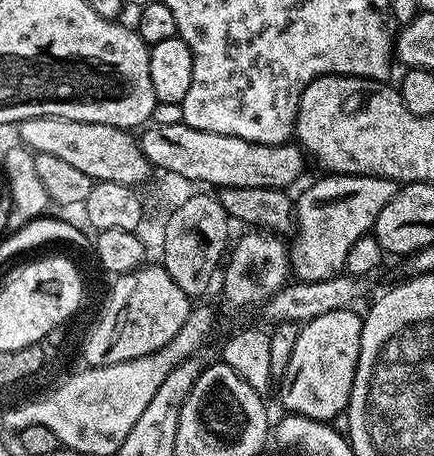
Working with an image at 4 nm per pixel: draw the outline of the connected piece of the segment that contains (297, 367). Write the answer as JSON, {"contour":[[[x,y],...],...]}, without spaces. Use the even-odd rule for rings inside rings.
{"contour":[[[346,309],[323,313],[323,317],[315,317],[301,327],[299,341],[295,341],[295,353],[291,353],[291,361],[287,365],[287,373],[279,380],[281,387],[281,403],[286,412],[295,415],[306,415],[309,418],[333,421],[337,414],[344,412],[349,406],[351,389],[355,377],[355,369],[359,361],[359,345],[361,344],[361,324],[363,322],[356,310]]]}

